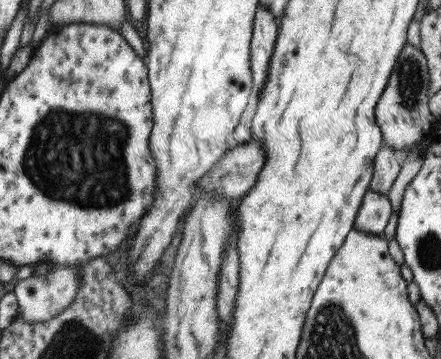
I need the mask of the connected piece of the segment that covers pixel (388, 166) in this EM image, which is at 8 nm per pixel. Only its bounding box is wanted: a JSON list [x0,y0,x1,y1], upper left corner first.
[368,144,399,195]

